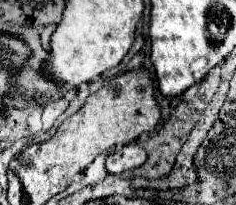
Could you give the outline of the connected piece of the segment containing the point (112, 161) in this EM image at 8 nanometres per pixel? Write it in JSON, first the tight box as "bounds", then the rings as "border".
{"bounds":[106,143,148,175],"border":[[[136,143],[132,145],[124,145],[122,149],[118,149],[116,153],[110,153],[106,157],[106,169],[112,173],[112,175],[118,175],[122,171],[128,171],[128,169],[136,169],[140,165],[144,165],[148,159],[146,151],[142,147],[138,147]]]}

